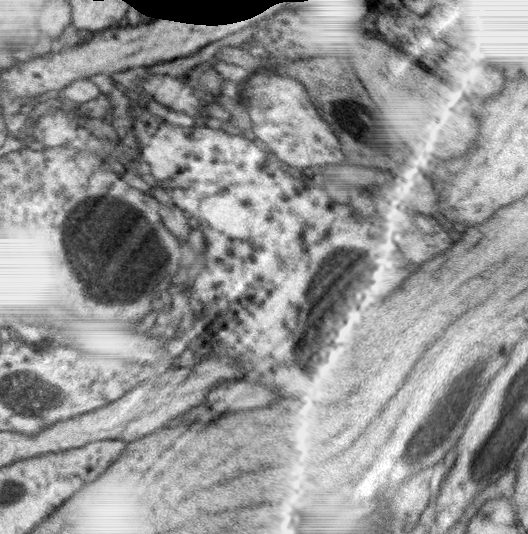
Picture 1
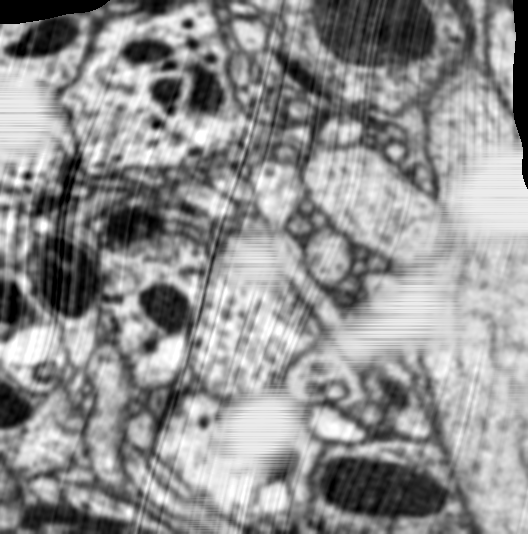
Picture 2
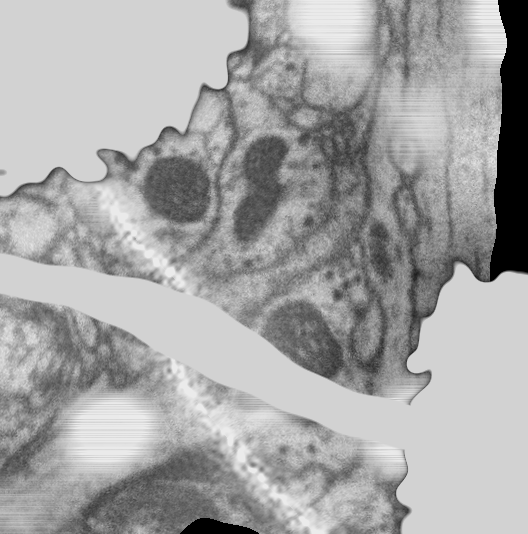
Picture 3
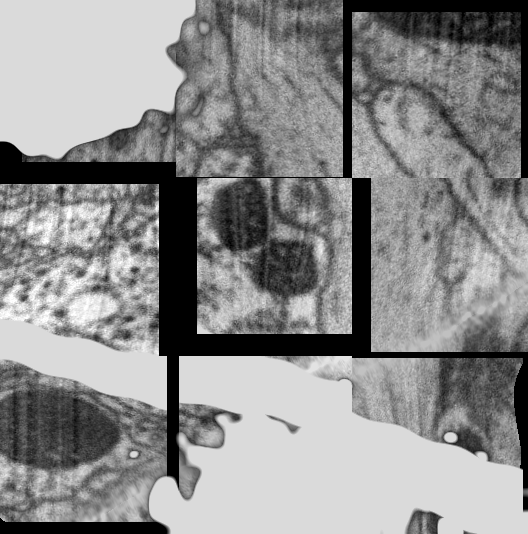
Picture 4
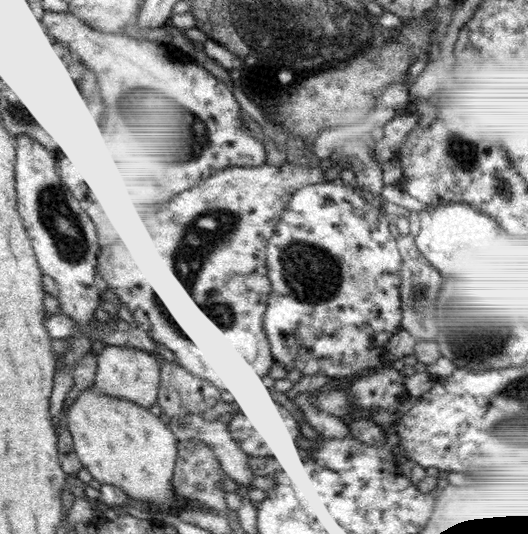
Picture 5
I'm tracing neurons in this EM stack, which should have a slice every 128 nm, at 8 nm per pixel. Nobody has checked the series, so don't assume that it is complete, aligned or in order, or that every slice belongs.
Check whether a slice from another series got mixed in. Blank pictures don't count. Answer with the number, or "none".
none

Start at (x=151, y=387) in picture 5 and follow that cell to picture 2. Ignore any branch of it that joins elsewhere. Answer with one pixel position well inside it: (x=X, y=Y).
(x=326, y=256)

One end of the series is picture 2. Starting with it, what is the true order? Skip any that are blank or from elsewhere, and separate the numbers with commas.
2, 5, 3, 4, 1

